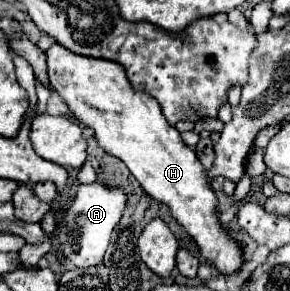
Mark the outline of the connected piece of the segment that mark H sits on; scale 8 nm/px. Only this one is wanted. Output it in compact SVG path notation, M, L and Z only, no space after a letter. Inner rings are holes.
M58 43L46 51L46 57L50 85L68 105L70 115L94 131L98 145L106 153L122 159L152 199L170 207L174 219L190 237L194 237L208 263L212 263L220 273L238 273L242 267L242 249L228 237L226 229L222 229L218 221L216 193L204 175L206 171L196 159L196 153L184 145L176 127L168 125L158 101L148 93L136 91L122 65L114 61L74 55Z

